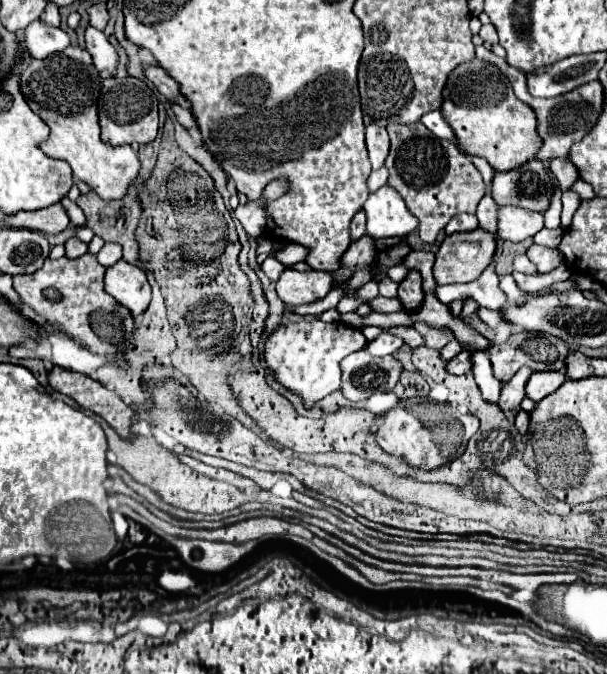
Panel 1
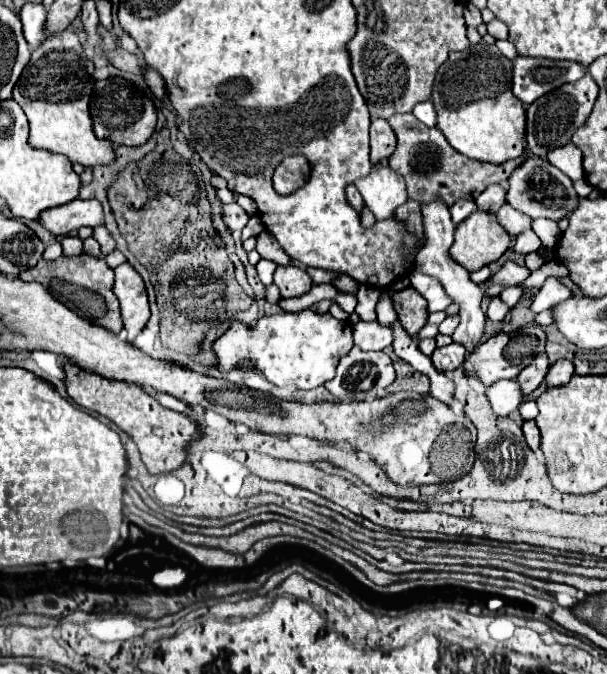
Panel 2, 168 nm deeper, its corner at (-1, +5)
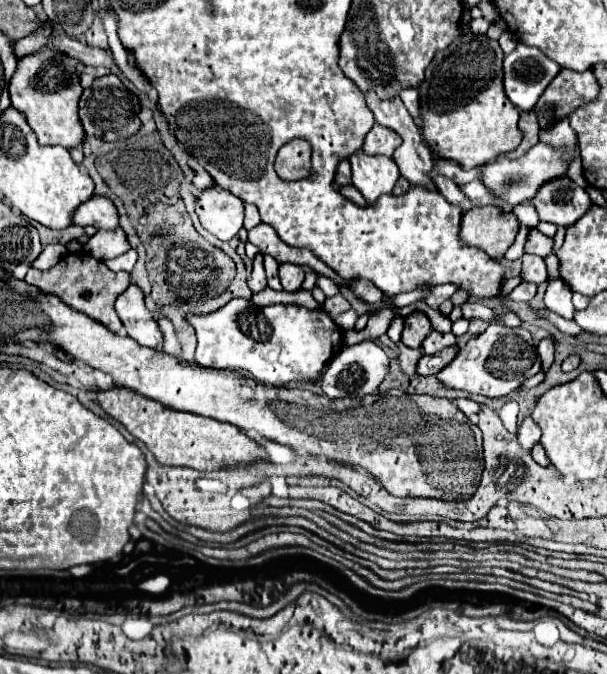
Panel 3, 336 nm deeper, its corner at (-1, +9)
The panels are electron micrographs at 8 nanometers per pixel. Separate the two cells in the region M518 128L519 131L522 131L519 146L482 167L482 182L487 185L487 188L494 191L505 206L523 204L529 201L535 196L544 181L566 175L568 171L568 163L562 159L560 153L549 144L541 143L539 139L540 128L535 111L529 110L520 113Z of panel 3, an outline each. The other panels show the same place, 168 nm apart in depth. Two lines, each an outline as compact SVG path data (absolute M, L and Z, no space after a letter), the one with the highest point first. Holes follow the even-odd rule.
M529 110L527 112L520 113L518 128L519 131L522 131L521 142L515 150L512 150L509 153L504 153L503 156L505 159L513 160L520 158L523 154L526 154L531 147L540 142L540 128L535 111Z
M540 141L520 158L508 160L500 156L490 164L483 165L482 182L494 191L499 200L502 200L503 205L510 206L529 201L544 181L566 175L567 169L568 163L562 159L560 153L549 144Z

